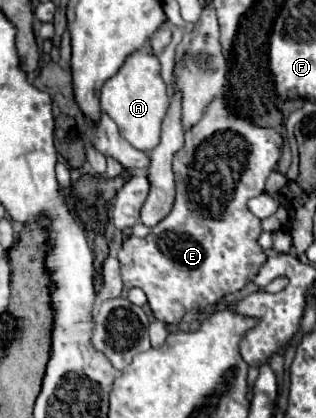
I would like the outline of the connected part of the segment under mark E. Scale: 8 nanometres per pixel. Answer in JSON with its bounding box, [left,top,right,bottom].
[117,95,283,323]

